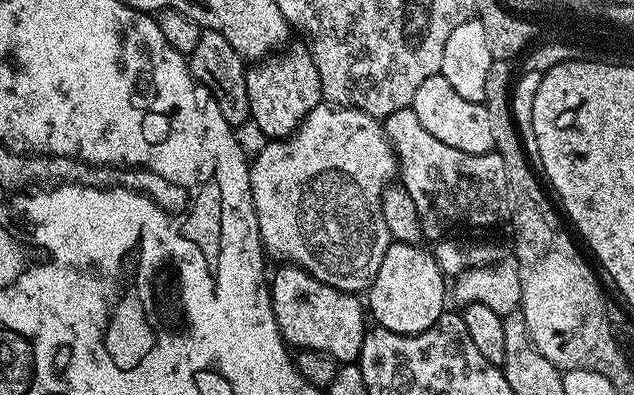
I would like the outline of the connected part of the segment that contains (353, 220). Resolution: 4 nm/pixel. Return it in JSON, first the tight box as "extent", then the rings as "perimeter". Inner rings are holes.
{"extent":[249,104,398,294],"perimeter":[[[317,104],[290,136],[265,142],[249,165],[251,194],[266,253],[277,262],[296,264],[327,286],[354,294],[364,293],[391,243],[387,222],[383,222],[381,195],[398,176],[397,154],[392,142],[385,137],[378,117],[338,104]]]}

